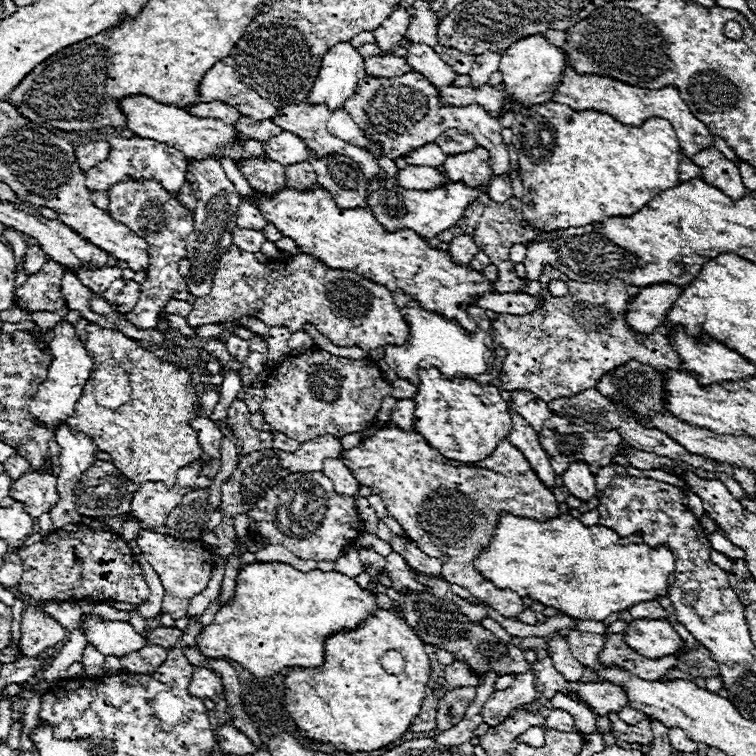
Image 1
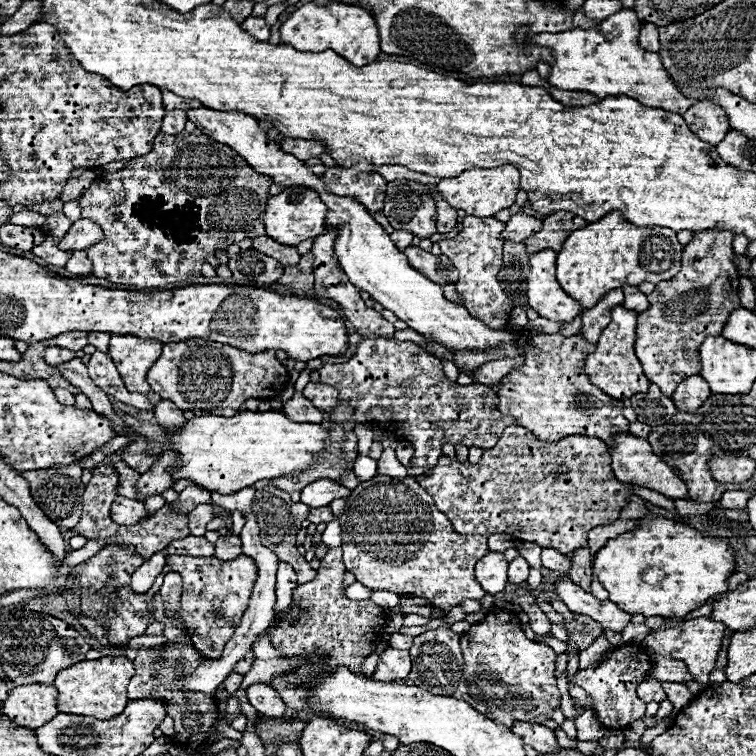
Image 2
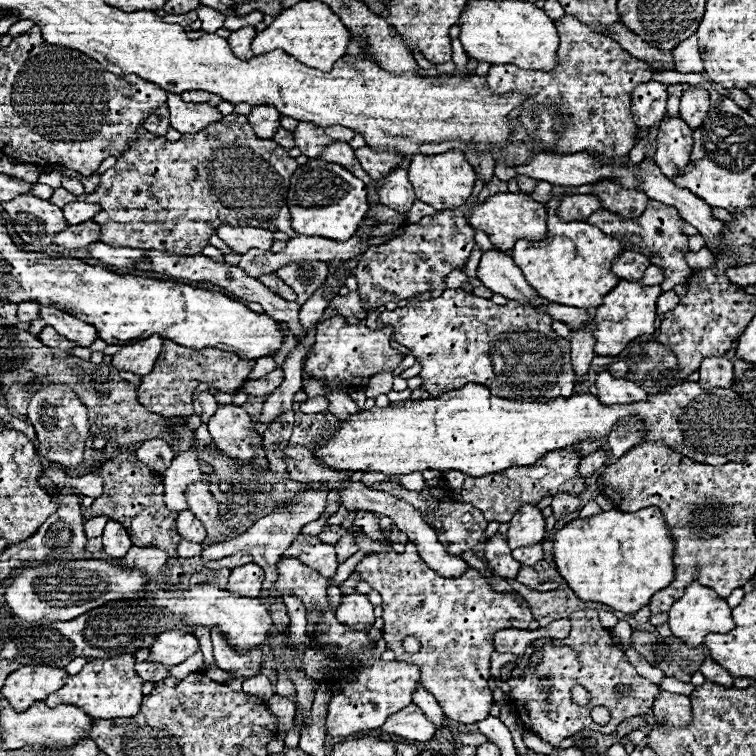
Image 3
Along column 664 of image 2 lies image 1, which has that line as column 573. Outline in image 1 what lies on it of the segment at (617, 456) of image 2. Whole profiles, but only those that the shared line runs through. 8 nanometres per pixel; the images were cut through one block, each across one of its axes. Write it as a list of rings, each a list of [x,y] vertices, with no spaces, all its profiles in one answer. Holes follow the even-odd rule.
[[[574,462],[566,474],[560,476],[562,484],[568,488],[568,492],[576,498],[580,498],[582,502],[588,502],[594,498],[596,494],[596,482],[594,482],[594,474],[588,470],[588,466],[584,462]]]

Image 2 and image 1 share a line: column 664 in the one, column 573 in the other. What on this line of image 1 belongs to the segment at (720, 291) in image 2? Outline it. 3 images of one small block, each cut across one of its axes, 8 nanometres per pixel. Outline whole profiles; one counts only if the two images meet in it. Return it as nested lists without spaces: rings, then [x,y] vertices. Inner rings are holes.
[[[566,282],[570,290],[562,298],[540,292],[544,298],[540,310],[522,316],[496,314],[496,320],[492,320],[490,336],[508,352],[502,372],[498,374],[500,388],[532,390],[532,394],[540,394],[544,402],[550,402],[552,398],[572,396],[580,390],[596,388],[606,372],[630,360],[650,364],[656,370],[680,368],[682,358],[670,346],[668,336],[660,332],[632,334],[632,330],[628,330],[628,324],[622,318],[624,306],[628,306],[630,300],[626,282]]]

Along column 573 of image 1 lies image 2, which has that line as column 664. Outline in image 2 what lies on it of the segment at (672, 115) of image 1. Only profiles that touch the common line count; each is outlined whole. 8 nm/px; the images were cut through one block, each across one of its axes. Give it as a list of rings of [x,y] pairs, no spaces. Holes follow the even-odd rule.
[[[620,10],[594,28],[572,28],[554,34],[544,32],[534,34],[530,40],[552,52],[548,76],[550,86],[560,90],[588,90],[598,98],[628,96],[644,102],[644,106],[684,114],[694,100],[682,96],[682,92],[674,86],[674,80],[668,78],[668,72],[664,70],[656,52],[646,52],[638,46],[640,28],[642,24],[634,10]]]

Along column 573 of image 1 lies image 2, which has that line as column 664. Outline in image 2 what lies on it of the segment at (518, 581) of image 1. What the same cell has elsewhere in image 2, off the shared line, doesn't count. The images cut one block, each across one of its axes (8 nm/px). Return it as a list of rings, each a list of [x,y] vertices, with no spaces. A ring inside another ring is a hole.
[[[650,514],[652,528],[642,530],[634,528],[630,532],[624,532],[616,538],[610,538],[592,560],[592,574],[600,580],[600,584],[608,590],[608,600],[618,604],[628,614],[644,614],[644,616],[684,616],[702,604],[708,602],[708,598],[726,592],[726,580],[732,574],[734,568],[734,556],[732,546],[718,536],[710,536],[704,532],[698,532],[690,526],[684,526],[680,522],[668,520],[660,514]]]

